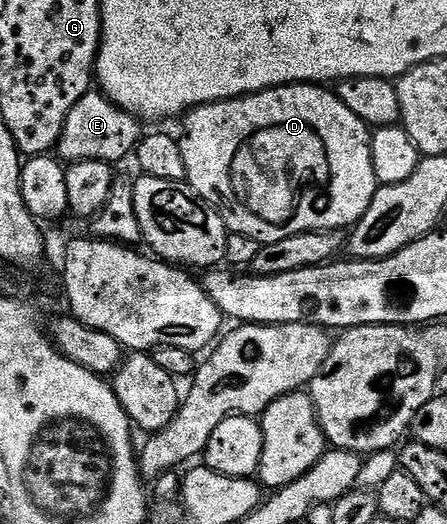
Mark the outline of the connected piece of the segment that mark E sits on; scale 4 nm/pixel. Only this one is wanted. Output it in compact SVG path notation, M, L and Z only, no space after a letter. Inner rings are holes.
M92 89L73 105L57 140L57 155L68 164L81 163L85 159L96 159L102 163L118 165L123 158L134 152L141 138L140 120L120 109L102 90Z

